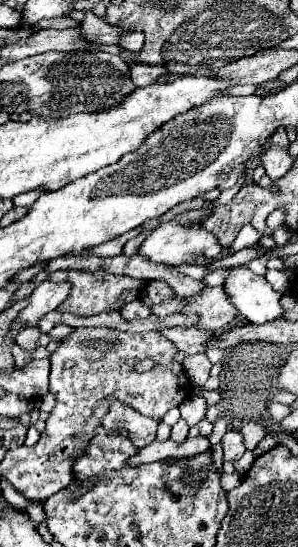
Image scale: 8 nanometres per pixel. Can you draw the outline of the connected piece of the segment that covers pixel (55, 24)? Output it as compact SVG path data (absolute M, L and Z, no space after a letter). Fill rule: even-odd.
M52 18L52 20L42 20L42 22L38 22L38 26L40 26L40 28L58 28L58 30L62 30L62 28L78 26L78 22L72 20L72 18Z

